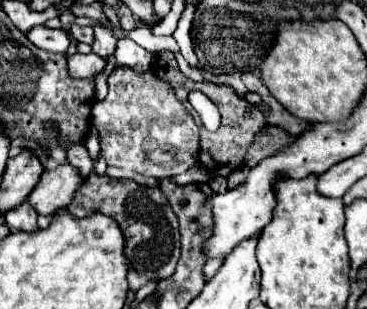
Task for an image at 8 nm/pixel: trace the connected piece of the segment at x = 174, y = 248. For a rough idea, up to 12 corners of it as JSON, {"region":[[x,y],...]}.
{"region":[[92,171],[68,211],[118,221],[130,289],[174,273],[176,215],[158,187]]}

